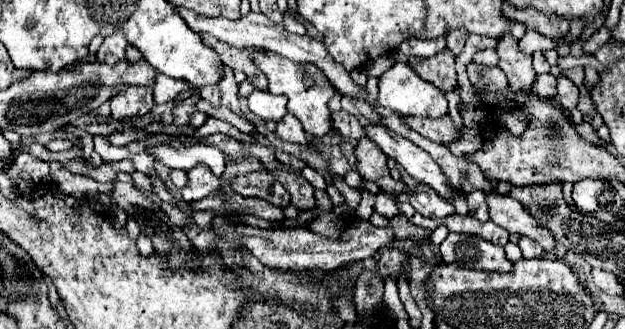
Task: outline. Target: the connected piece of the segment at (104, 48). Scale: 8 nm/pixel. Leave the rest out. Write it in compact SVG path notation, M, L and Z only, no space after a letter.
M115 31L113 35L107 35L97 51L97 61L103 61L107 65L115 65L115 61L121 61L125 57L127 39L121 31Z

